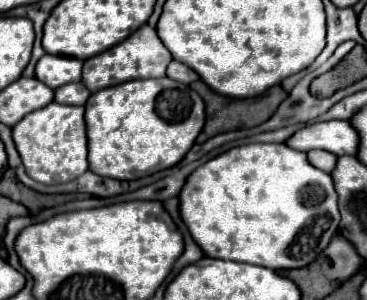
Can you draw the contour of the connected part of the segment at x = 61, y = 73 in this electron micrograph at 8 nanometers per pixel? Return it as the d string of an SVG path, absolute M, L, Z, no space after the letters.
M44 54L36 64L36 78L48 88L56 90L62 84L78 82L82 76L82 60Z

